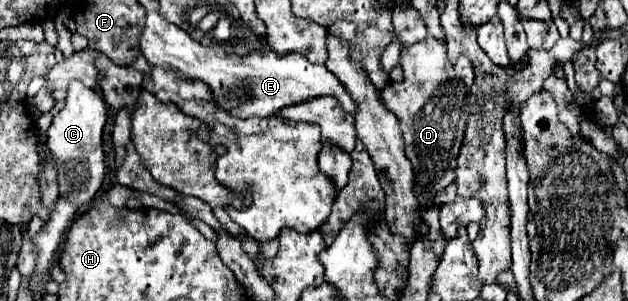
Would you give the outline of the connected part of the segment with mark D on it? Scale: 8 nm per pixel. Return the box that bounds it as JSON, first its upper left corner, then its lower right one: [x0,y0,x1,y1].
[378,37,474,235]

